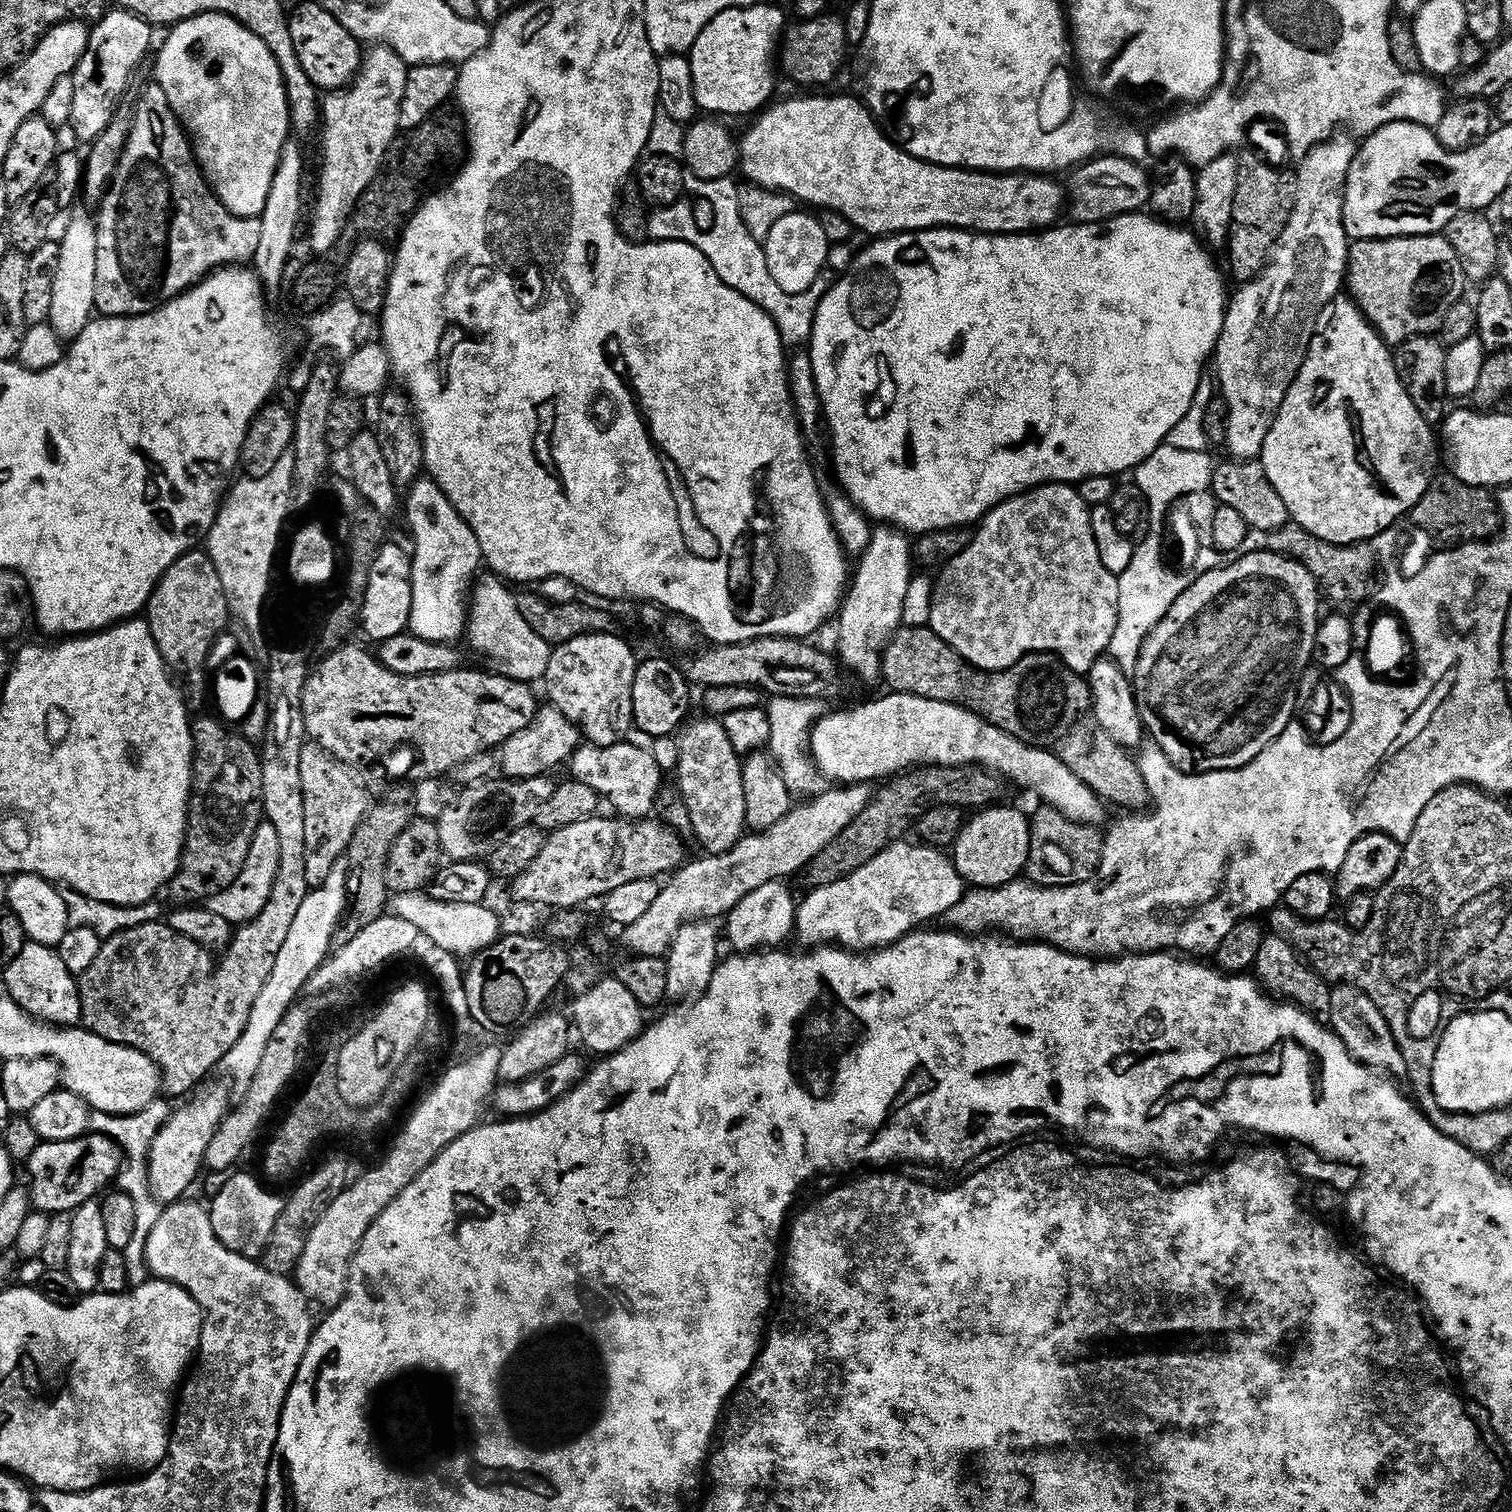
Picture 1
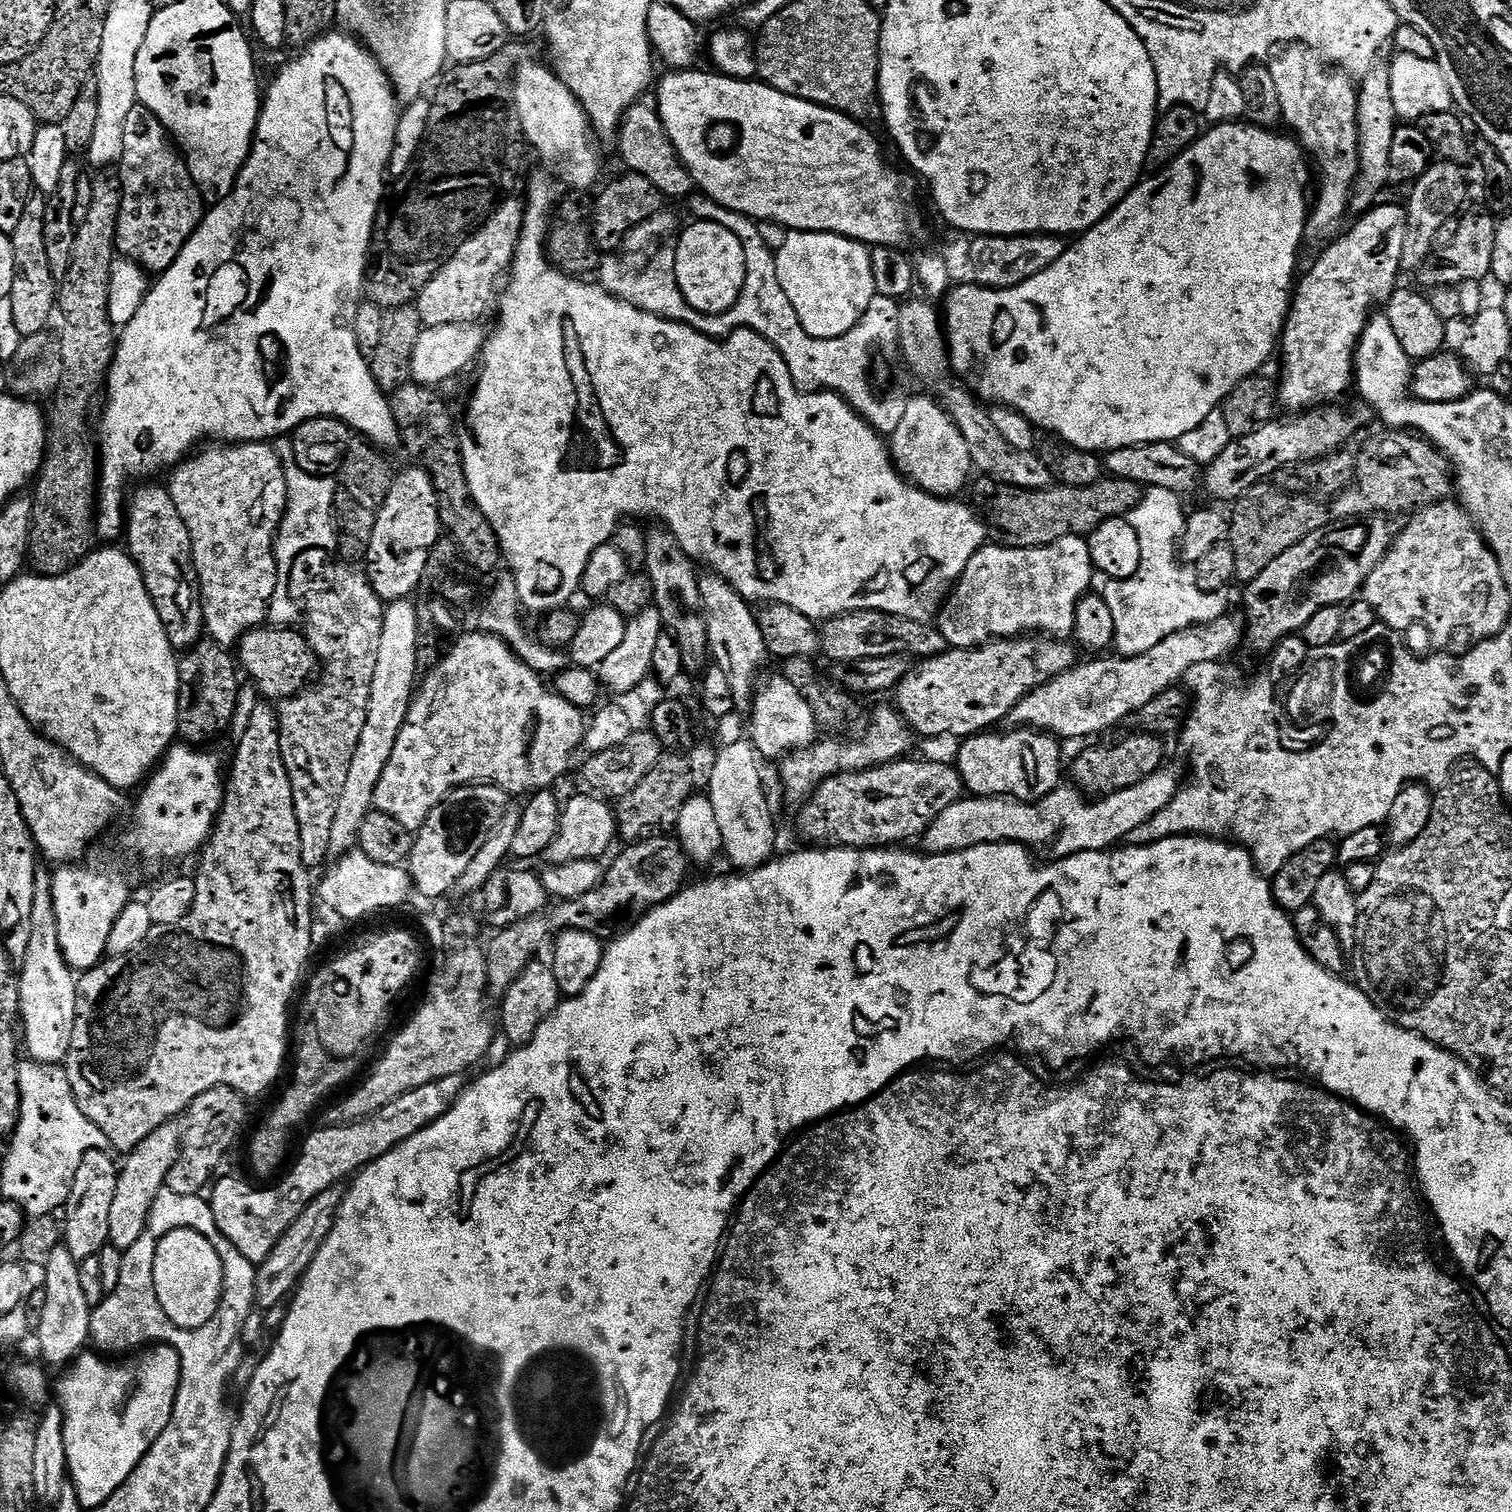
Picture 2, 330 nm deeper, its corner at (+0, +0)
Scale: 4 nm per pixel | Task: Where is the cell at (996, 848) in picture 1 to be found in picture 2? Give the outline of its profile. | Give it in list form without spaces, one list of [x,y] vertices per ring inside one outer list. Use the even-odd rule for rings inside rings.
[[[989,730],[983,734],[967,737],[963,741],[964,744],[960,748],[960,753],[954,759],[955,767],[958,769],[960,779],[964,781],[964,787],[972,796],[1007,796],[1013,800],[1022,800],[1031,802],[1034,800],[1041,800],[1043,796],[1049,796],[1054,789],[1061,787],[1062,780],[1060,780],[1060,747],[1061,741],[1051,734],[1045,734],[1039,730],[1008,730],[1012,732],[996,732],[1000,730]]]

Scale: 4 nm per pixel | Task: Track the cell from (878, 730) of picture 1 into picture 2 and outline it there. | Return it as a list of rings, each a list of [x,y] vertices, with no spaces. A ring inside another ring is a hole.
[[[776,678],[765,687],[763,685],[757,689],[753,695],[751,716],[750,740],[765,761],[779,761],[799,748],[809,748],[818,739],[818,727],[810,706],[802,698],[802,694],[783,678]]]

